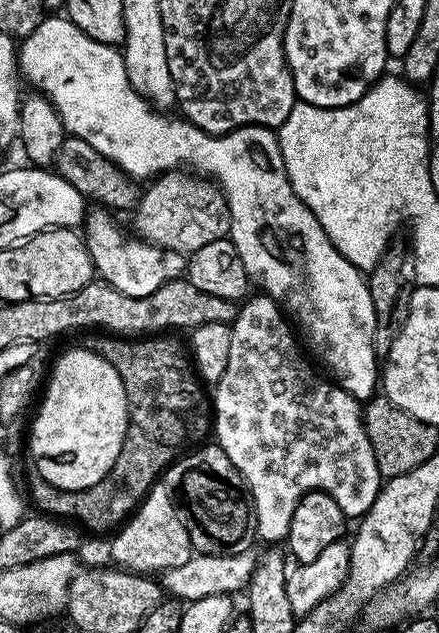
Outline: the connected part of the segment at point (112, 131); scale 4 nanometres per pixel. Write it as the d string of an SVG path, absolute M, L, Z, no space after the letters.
M65 16L43 17L42 23L27 38L21 39L16 55L21 77L25 81L27 78L35 91L50 99L59 116L64 119L69 133L80 140L88 140L92 148L100 152L100 156L115 162L131 178L150 180L163 172L174 172L190 165L191 171L216 180L218 189L226 197L226 207L230 210L228 237L236 252L240 252L240 260L244 260L244 268L251 283L269 298L281 300L283 311L293 319L296 326L298 321L297 329L300 334L302 329L311 352L331 370L329 373L333 381L359 400L375 397L380 386L380 358L373 351L376 310L369 295L369 284L363 271L357 270L334 247L332 240L328 240L316 216L312 216L310 209L291 188L278 136L273 129L241 126L238 130L216 135L201 126L190 125L185 117L169 118L169 113L159 113L132 88L125 57L115 47L92 40L92 36L80 32L80 28L76 28L76 24L72 24Z

